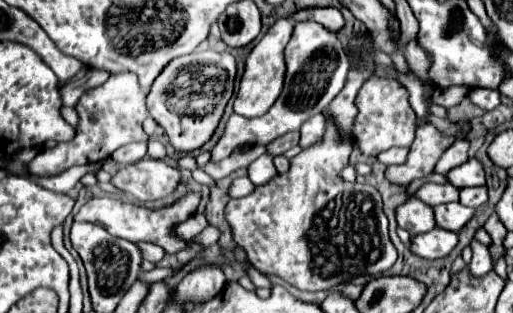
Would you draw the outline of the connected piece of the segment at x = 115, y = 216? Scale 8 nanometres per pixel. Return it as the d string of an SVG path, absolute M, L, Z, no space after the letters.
M187 191L175 203L165 205L161 209L149 209L149 207L141 207L141 205L135 205L135 203L119 201L119 199L113 199L113 197L93 197L75 215L75 221L99 223L115 237L121 237L121 239L127 239L127 241L133 241L133 243L141 243L141 241L155 243L155 245L163 247L165 253L175 255L177 251L187 247L187 243L181 237L175 235L175 227L179 223L187 221L197 211L199 201L201 201L201 193L197 193L197 191Z

